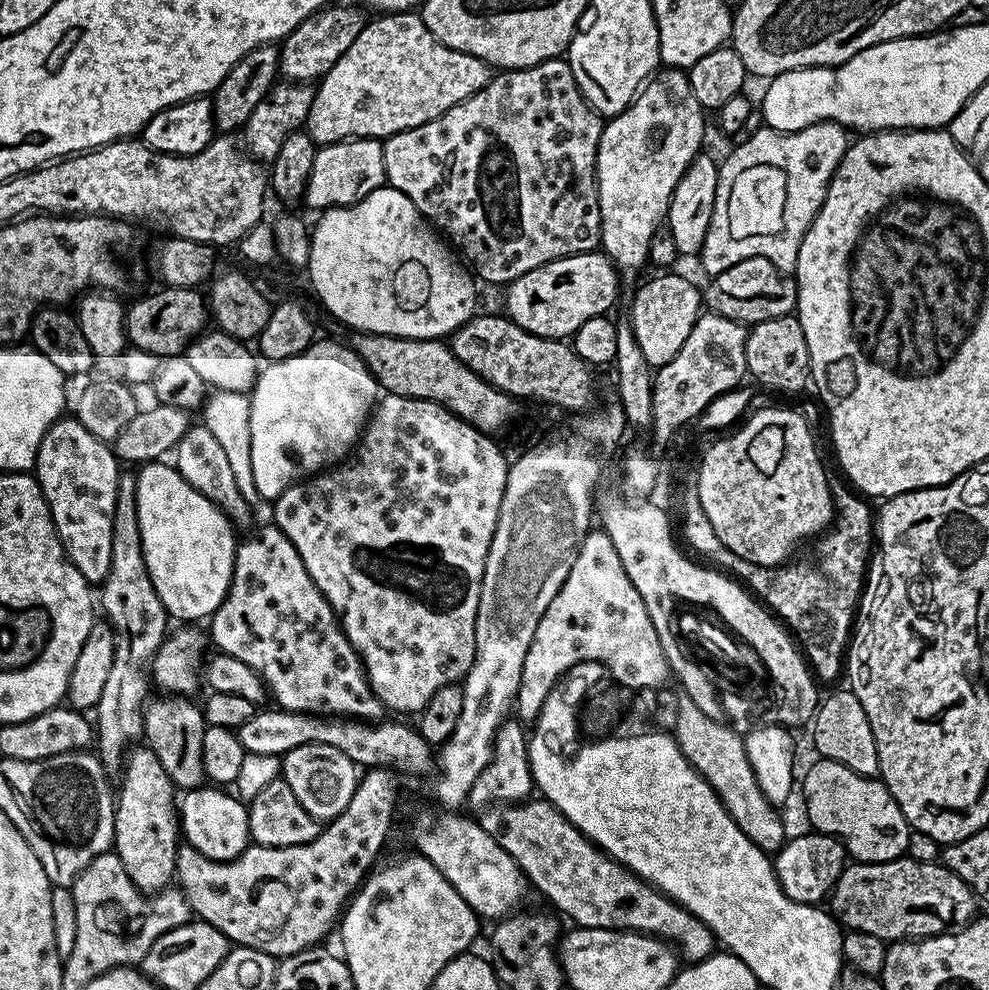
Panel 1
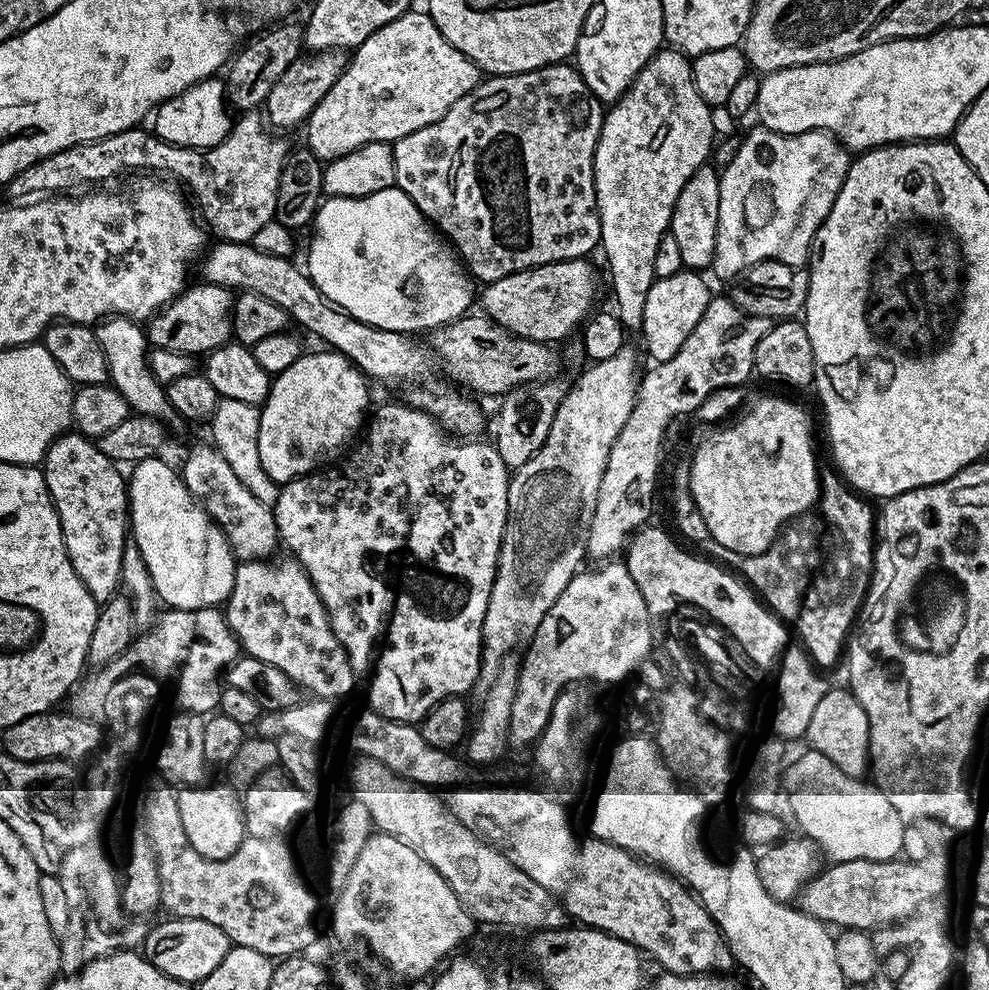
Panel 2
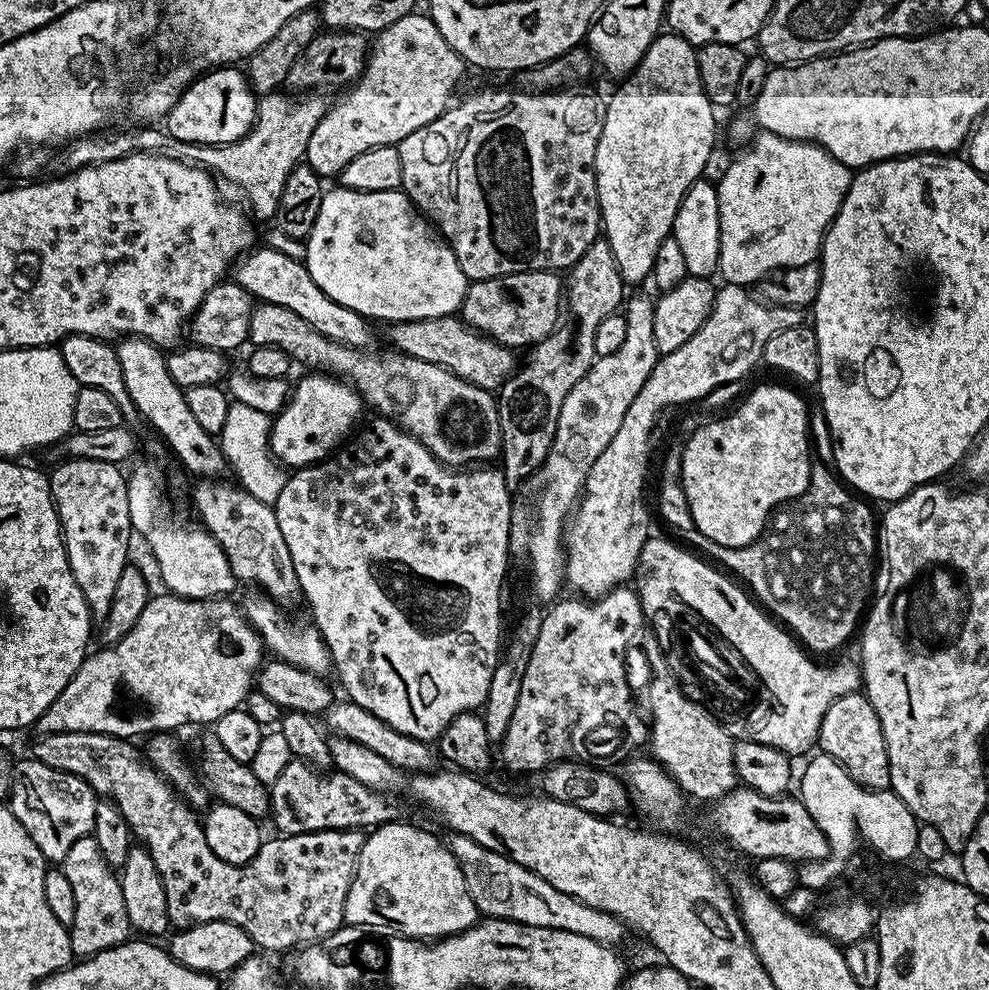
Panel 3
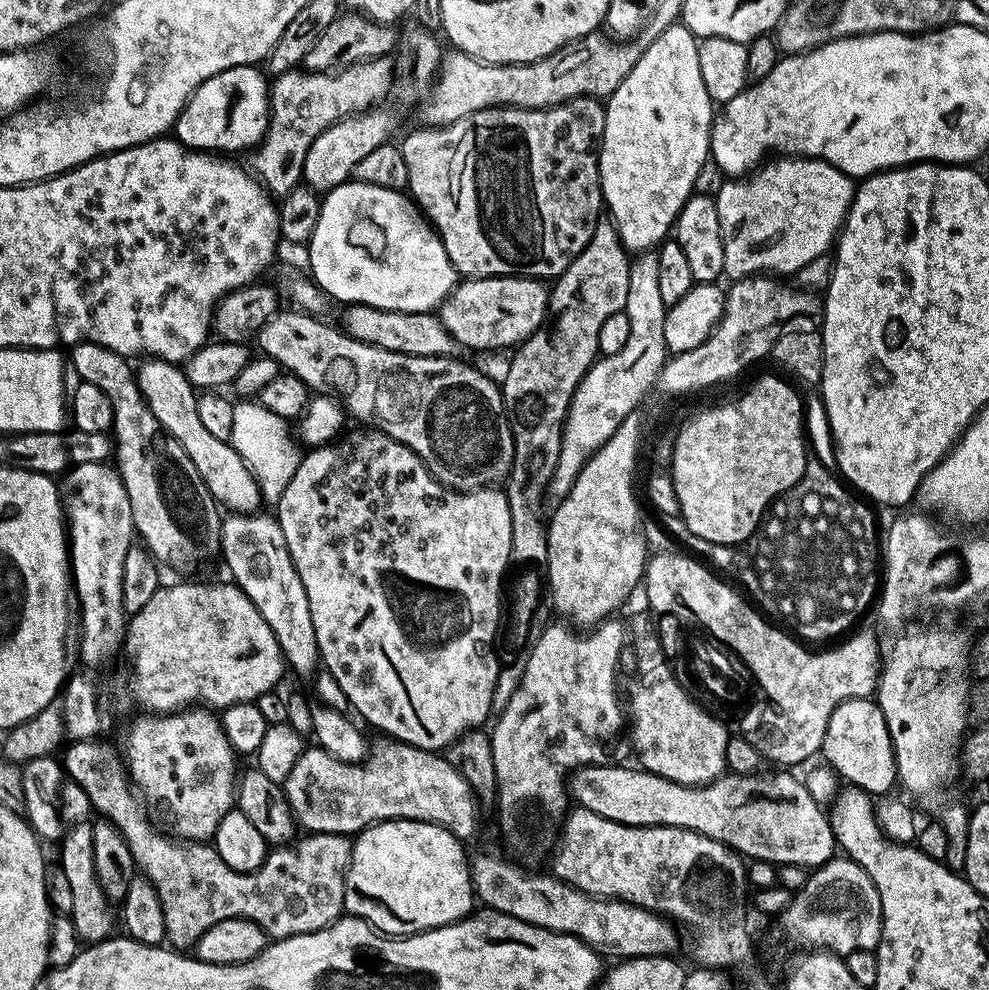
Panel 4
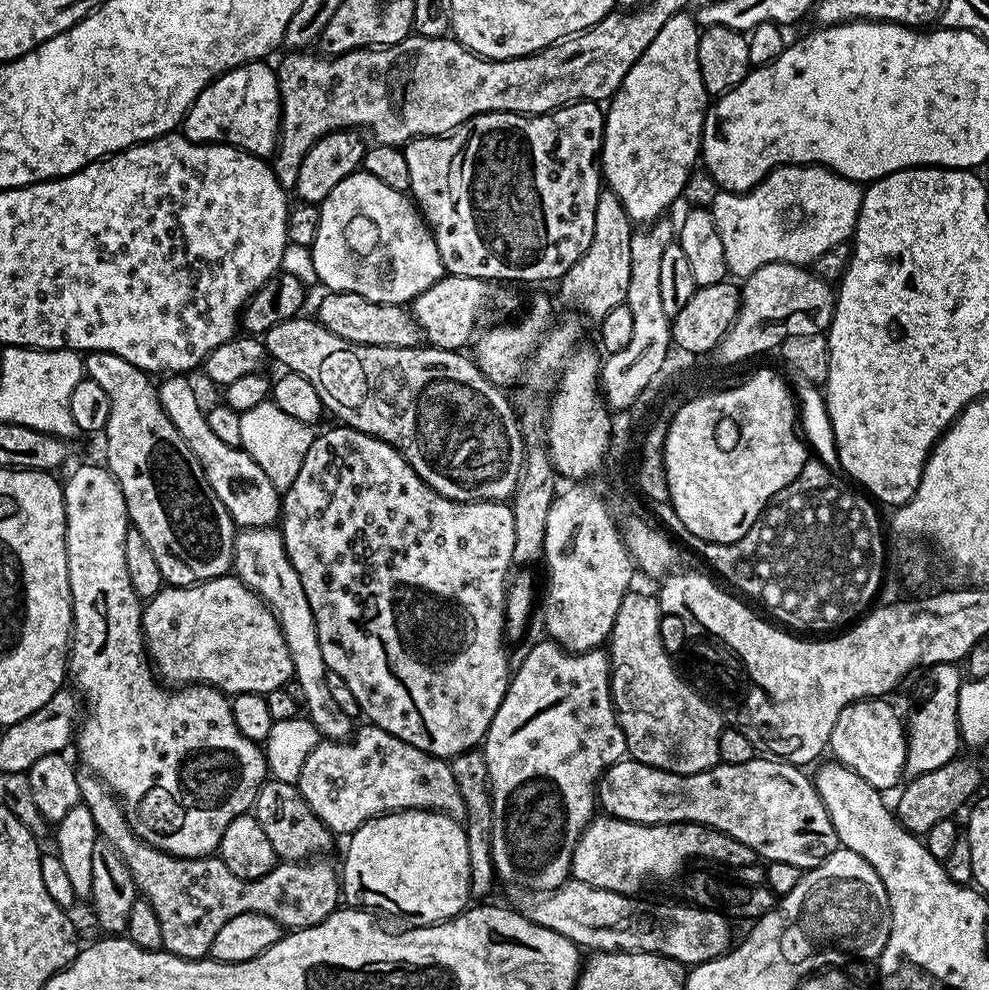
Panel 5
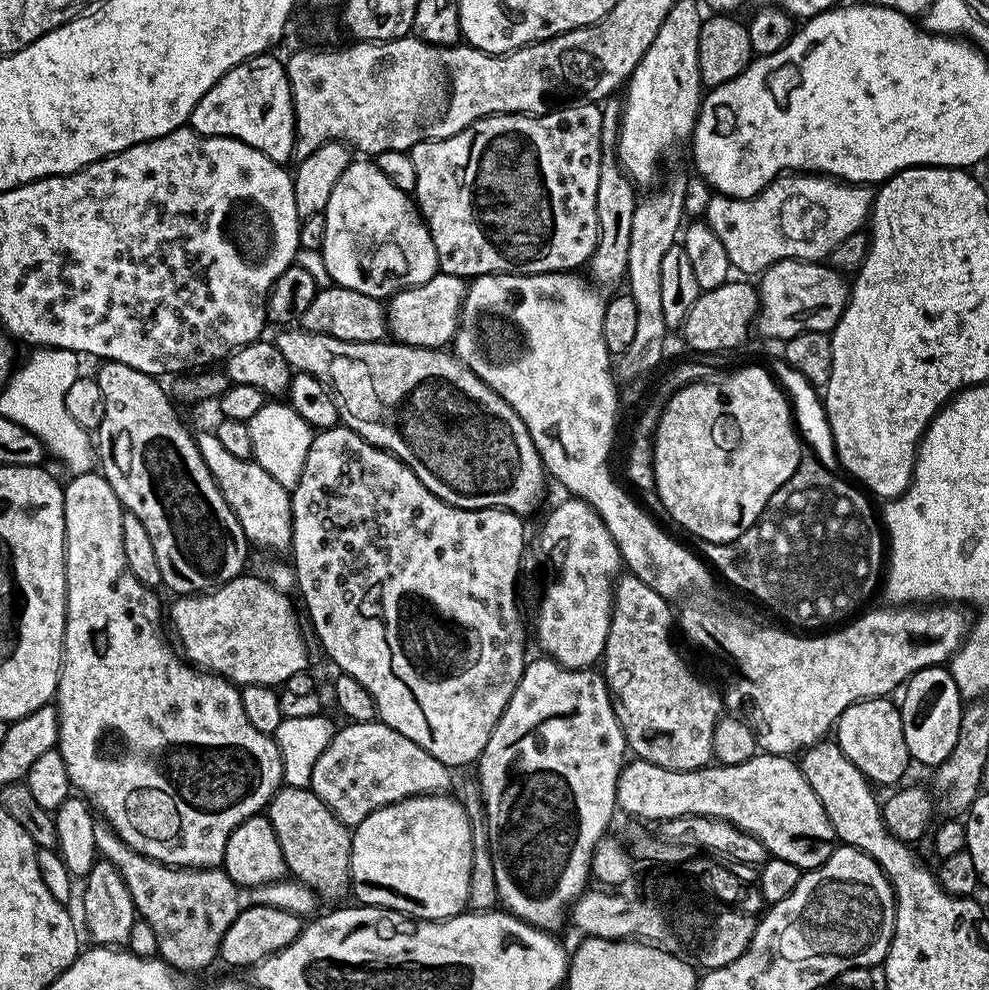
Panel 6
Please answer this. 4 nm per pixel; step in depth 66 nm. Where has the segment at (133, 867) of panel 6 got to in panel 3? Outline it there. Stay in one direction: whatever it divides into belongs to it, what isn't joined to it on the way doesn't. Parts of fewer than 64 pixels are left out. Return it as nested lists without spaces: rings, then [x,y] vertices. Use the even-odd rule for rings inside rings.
[[[63,732],[62,734],[43,734],[32,744],[31,759],[42,762],[51,768],[57,768],[63,772],[69,772],[75,776],[81,776],[92,789],[96,791],[97,797],[112,800],[116,804],[118,810],[122,814],[122,818],[126,820],[131,828],[131,835],[137,841],[142,842],[143,848],[150,854],[150,858],[154,858],[154,866],[158,866],[158,874],[164,883],[166,890],[166,906],[168,907],[168,922],[173,929],[179,930],[182,928],[191,928],[193,924],[205,924],[206,922],[230,922],[234,926],[242,926],[242,930],[246,930],[246,934],[252,936],[253,941],[260,942],[264,940],[264,944],[272,952],[284,952],[287,948],[292,950],[299,949],[301,946],[316,943],[317,940],[324,940],[330,934],[334,934],[344,924],[344,907],[346,906],[346,894],[350,890],[352,880],[356,877],[356,863],[360,857],[360,851],[364,845],[365,833],[360,830],[341,830],[331,828],[325,832],[303,832],[297,836],[286,836],[283,834],[277,835],[277,840],[265,839],[260,845],[258,854],[254,854],[254,858],[250,858],[250,862],[245,864],[231,864],[230,862],[222,862],[222,858],[218,858],[218,854],[214,854],[214,850],[210,850],[210,846],[204,837],[204,830],[201,821],[198,819],[197,813],[177,793],[174,791],[171,784],[148,763],[147,759],[142,758],[136,753],[135,743],[129,742],[127,739],[119,736],[107,736],[106,734],[94,734],[93,732]]]

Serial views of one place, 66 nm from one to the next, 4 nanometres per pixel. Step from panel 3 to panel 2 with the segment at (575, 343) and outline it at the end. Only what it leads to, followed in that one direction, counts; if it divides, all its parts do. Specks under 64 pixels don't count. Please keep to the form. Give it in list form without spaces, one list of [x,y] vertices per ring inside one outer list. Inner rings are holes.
[[[549,378],[533,384],[521,384],[501,397],[496,418],[496,434],[492,437],[492,442],[509,470],[522,467],[545,442],[550,426],[553,425],[554,415],[557,414],[557,408],[564,400],[568,389],[567,382],[556,379]]]

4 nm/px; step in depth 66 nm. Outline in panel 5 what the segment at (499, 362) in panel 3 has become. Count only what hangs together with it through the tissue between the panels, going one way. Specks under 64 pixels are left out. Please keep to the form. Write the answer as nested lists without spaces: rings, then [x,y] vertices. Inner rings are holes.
[[[328,292],[320,300],[314,312],[318,321],[330,334],[346,338],[346,342],[382,346],[383,348],[419,348],[422,333],[411,311],[403,304],[379,304],[362,298],[362,294],[349,292]]]

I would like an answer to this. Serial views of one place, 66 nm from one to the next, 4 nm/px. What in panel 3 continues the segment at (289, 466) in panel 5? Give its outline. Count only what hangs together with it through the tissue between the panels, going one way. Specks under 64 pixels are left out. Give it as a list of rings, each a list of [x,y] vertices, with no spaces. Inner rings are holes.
[[[229,403],[226,414],[226,426],[218,433],[218,443],[224,451],[227,467],[236,471],[235,479],[239,487],[249,492],[258,502],[266,502],[275,506],[278,494],[282,494],[282,486],[286,479],[286,472],[278,463],[272,450],[268,446],[270,418],[262,414],[262,410],[253,410],[245,404]]]

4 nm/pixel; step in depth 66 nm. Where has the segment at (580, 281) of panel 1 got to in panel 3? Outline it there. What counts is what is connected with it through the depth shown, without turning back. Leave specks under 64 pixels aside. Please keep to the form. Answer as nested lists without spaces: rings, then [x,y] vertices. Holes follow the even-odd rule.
[[[555,271],[515,272],[469,283],[462,319],[476,331],[513,350],[527,349],[546,338],[562,315],[562,280]]]

